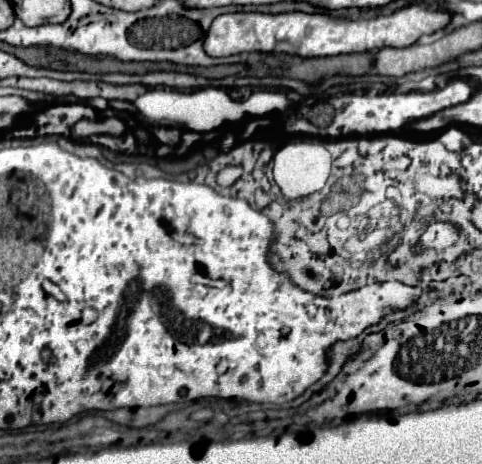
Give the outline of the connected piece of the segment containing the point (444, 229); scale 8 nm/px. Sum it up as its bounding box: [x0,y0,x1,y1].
[413,221,459,255]

